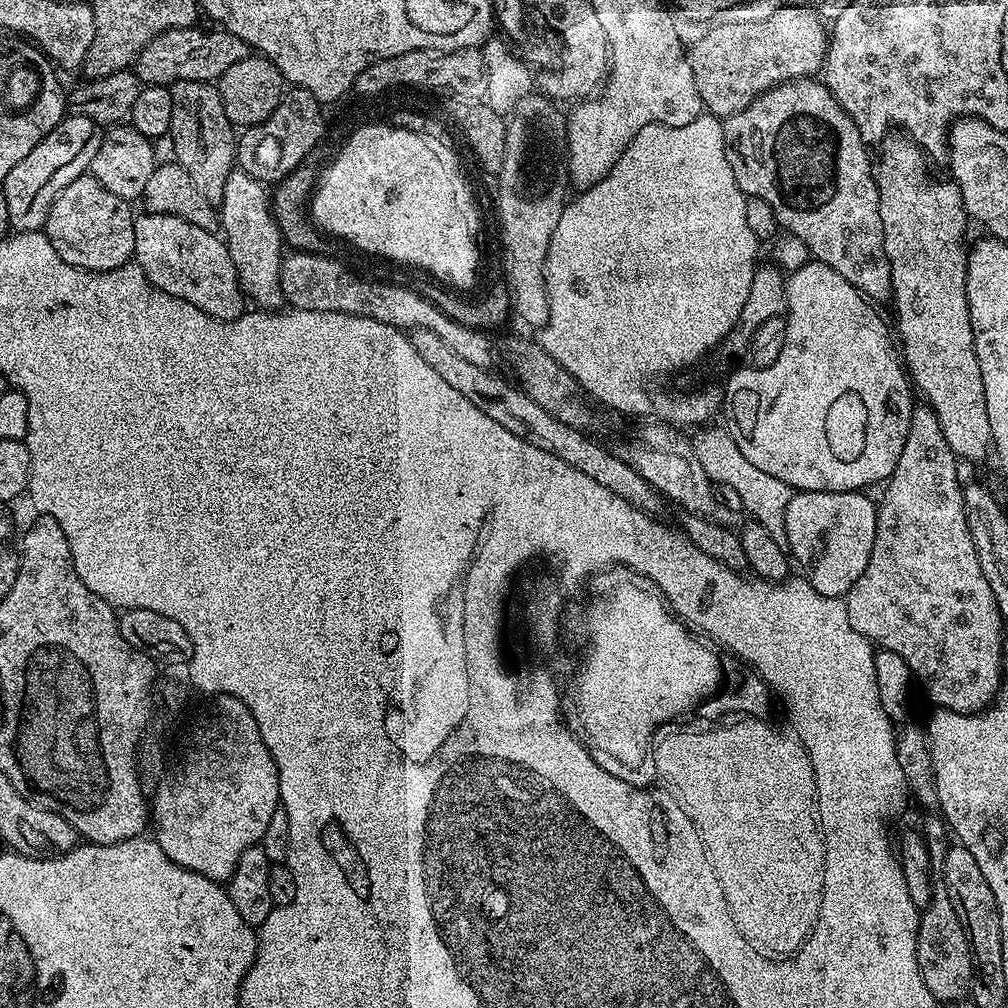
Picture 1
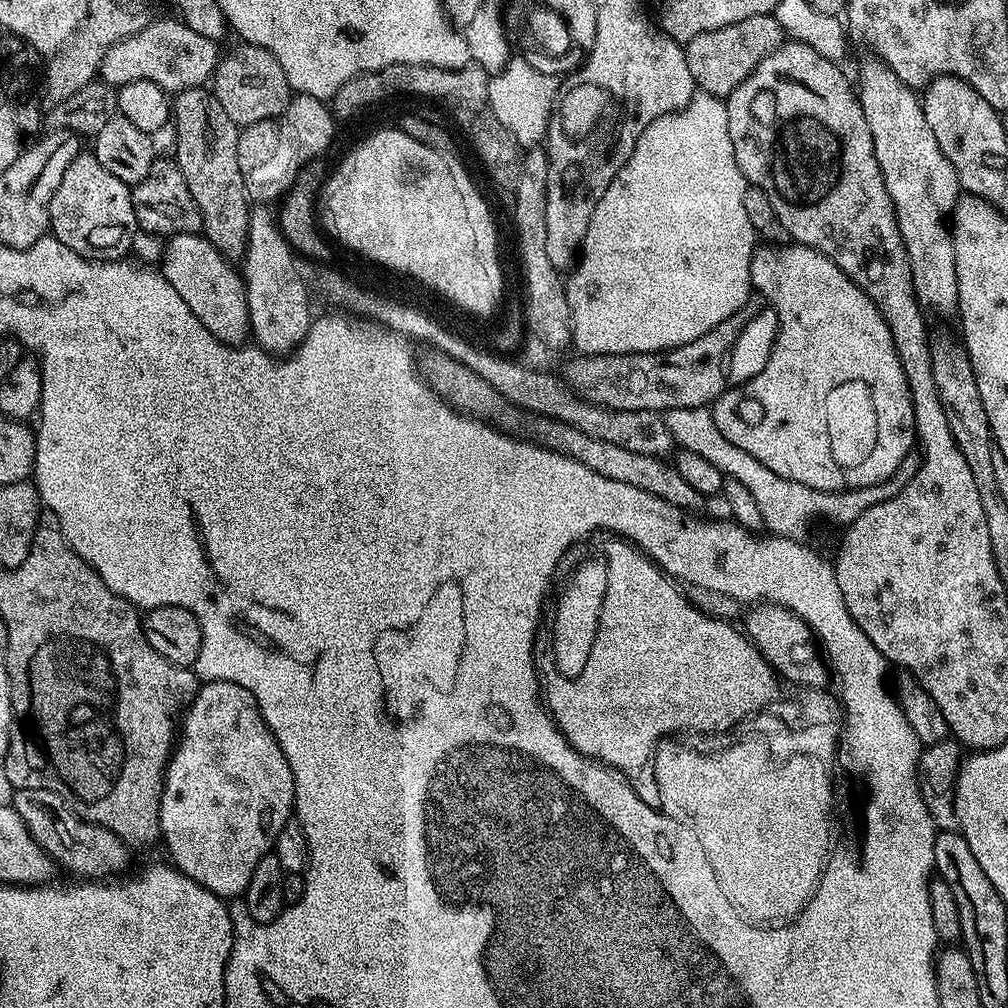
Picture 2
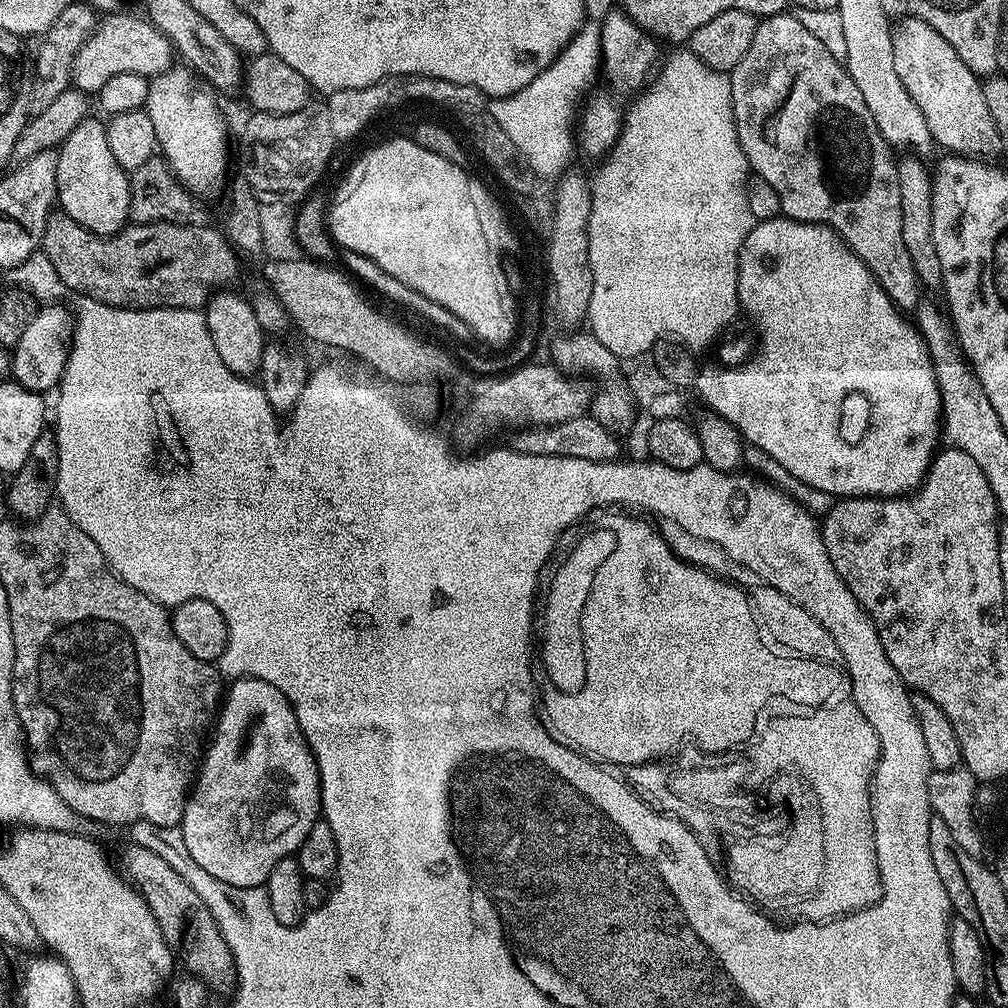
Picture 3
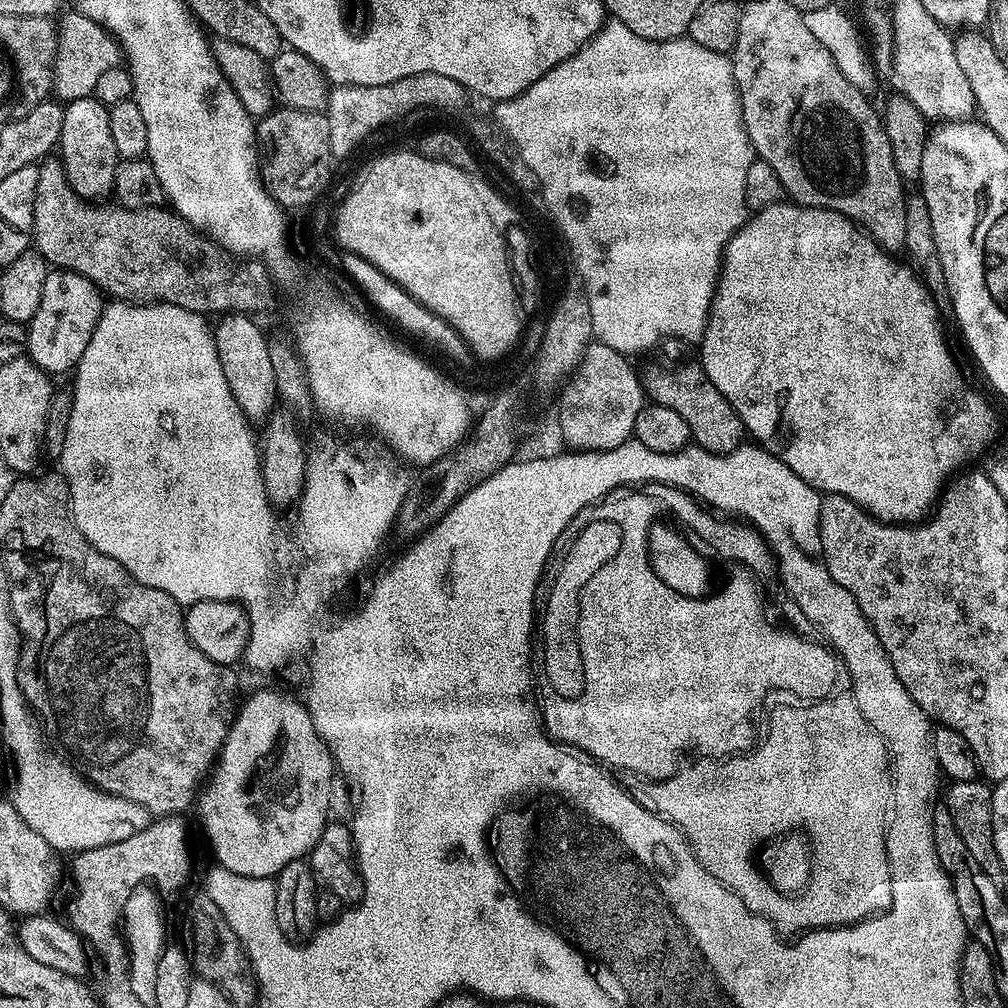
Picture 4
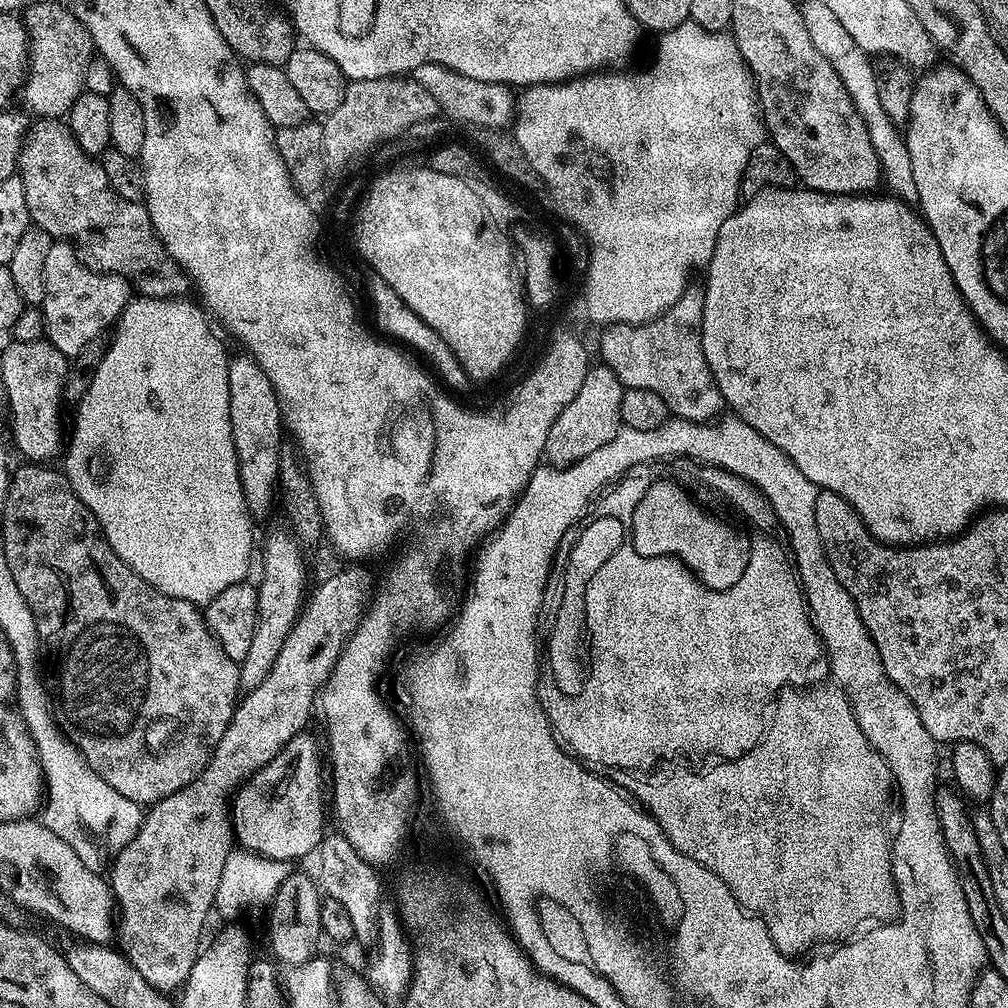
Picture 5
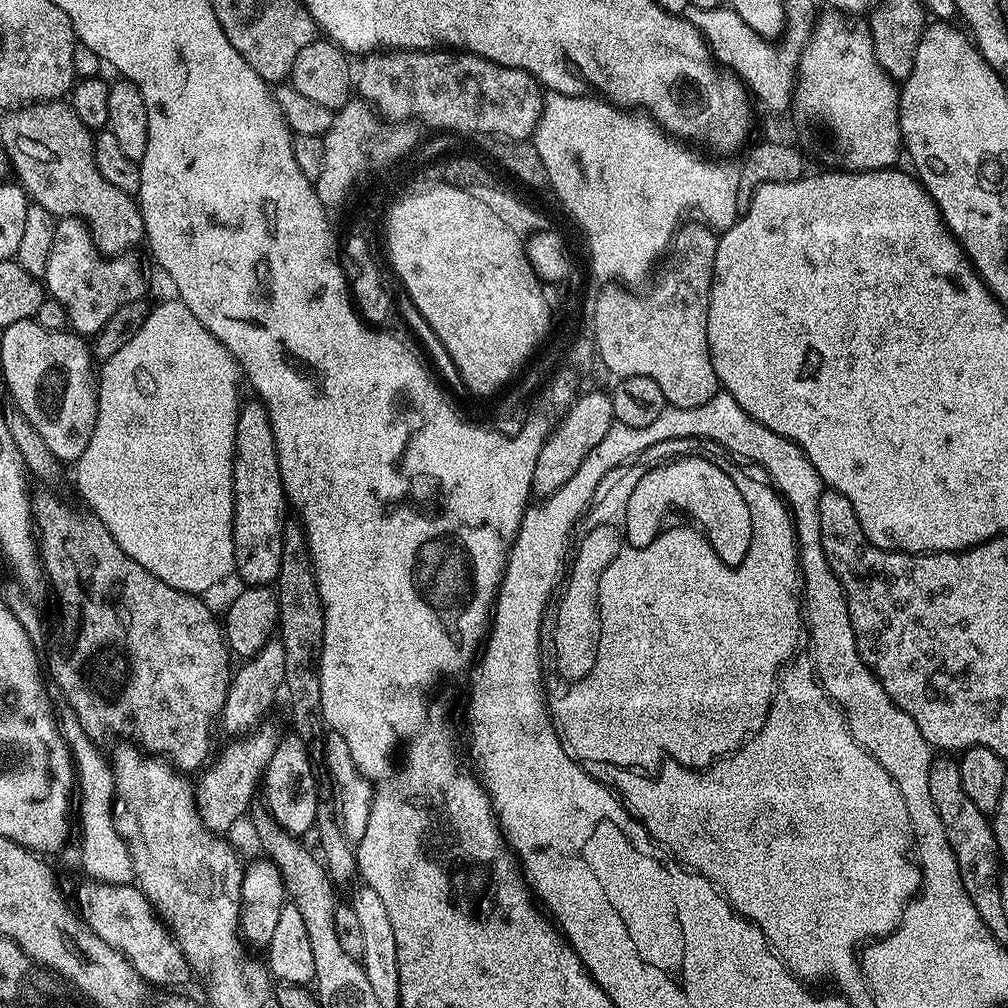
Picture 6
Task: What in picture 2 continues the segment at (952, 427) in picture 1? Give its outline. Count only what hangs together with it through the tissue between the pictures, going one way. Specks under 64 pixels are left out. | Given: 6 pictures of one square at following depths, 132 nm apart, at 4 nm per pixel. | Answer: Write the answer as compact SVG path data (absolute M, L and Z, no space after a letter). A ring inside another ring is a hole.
M868 58L865 62L864 69L860 72L860 84L858 80L858 95L862 114L866 114L866 126L870 126L870 138L874 138L874 158L878 158L878 166L886 182L886 194L890 194L890 202L894 202L894 214L910 262L918 302L921 308L929 313L941 312L942 315L948 316L952 312L953 315L960 299L950 217L962 195L960 176L954 170L950 158L942 154L938 138L934 138L934 130L930 130L926 123L921 97L910 86L906 86L902 78L894 74L894 70L887 68L883 60Z

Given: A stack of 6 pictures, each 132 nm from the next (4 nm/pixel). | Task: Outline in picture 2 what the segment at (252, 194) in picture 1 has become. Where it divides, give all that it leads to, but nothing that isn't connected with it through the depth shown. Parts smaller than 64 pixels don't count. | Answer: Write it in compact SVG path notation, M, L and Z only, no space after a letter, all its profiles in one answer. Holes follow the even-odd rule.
M256 206L248 213L248 241L242 257L242 279L248 303L250 336L259 347L283 358L303 342L310 330L314 313L308 301L308 288L296 269L297 257L280 232L277 217L264 206Z

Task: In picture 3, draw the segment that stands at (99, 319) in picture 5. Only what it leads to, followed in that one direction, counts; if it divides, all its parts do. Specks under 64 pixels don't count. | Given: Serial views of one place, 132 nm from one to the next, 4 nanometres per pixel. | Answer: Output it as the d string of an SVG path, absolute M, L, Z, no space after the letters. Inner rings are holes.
M57 302L49 303L37 311L36 317L26 326L26 334L11 349L12 374L11 379L30 392L48 394L60 383L60 376L68 361L68 350L72 347L72 329L74 316Z

